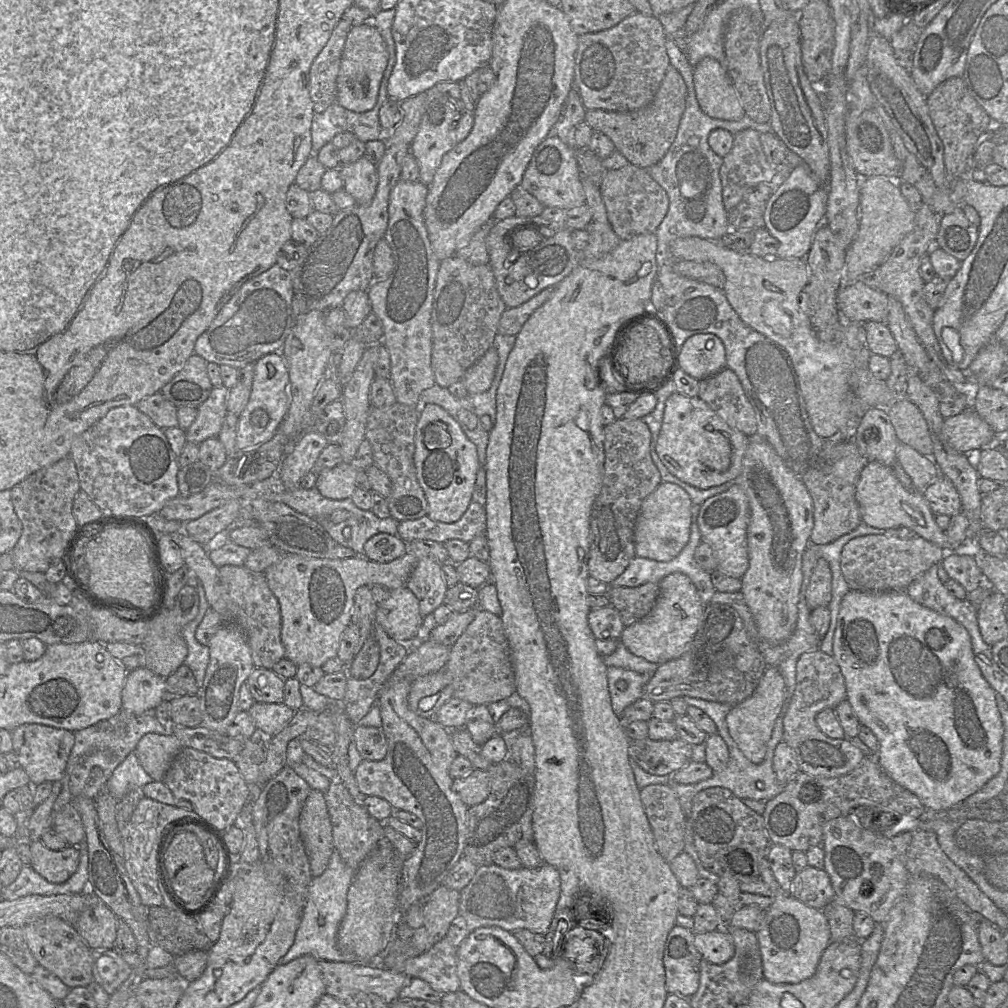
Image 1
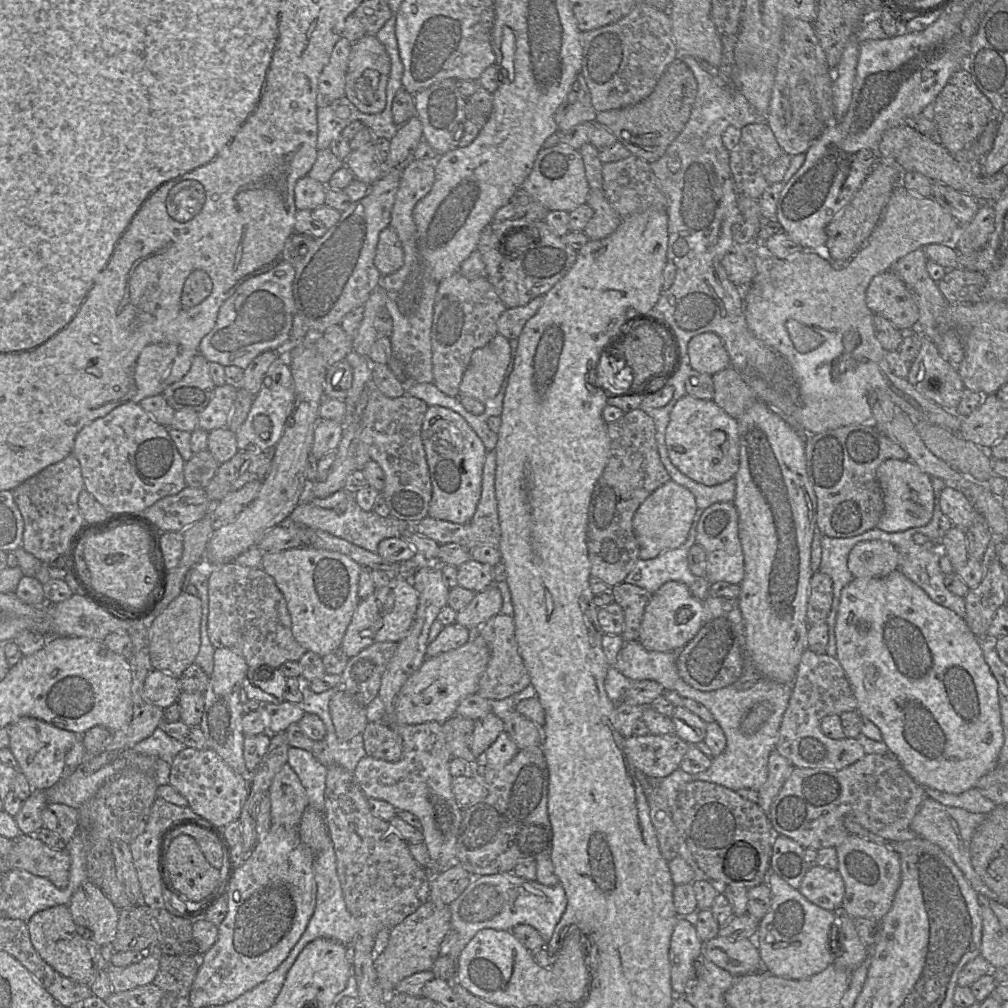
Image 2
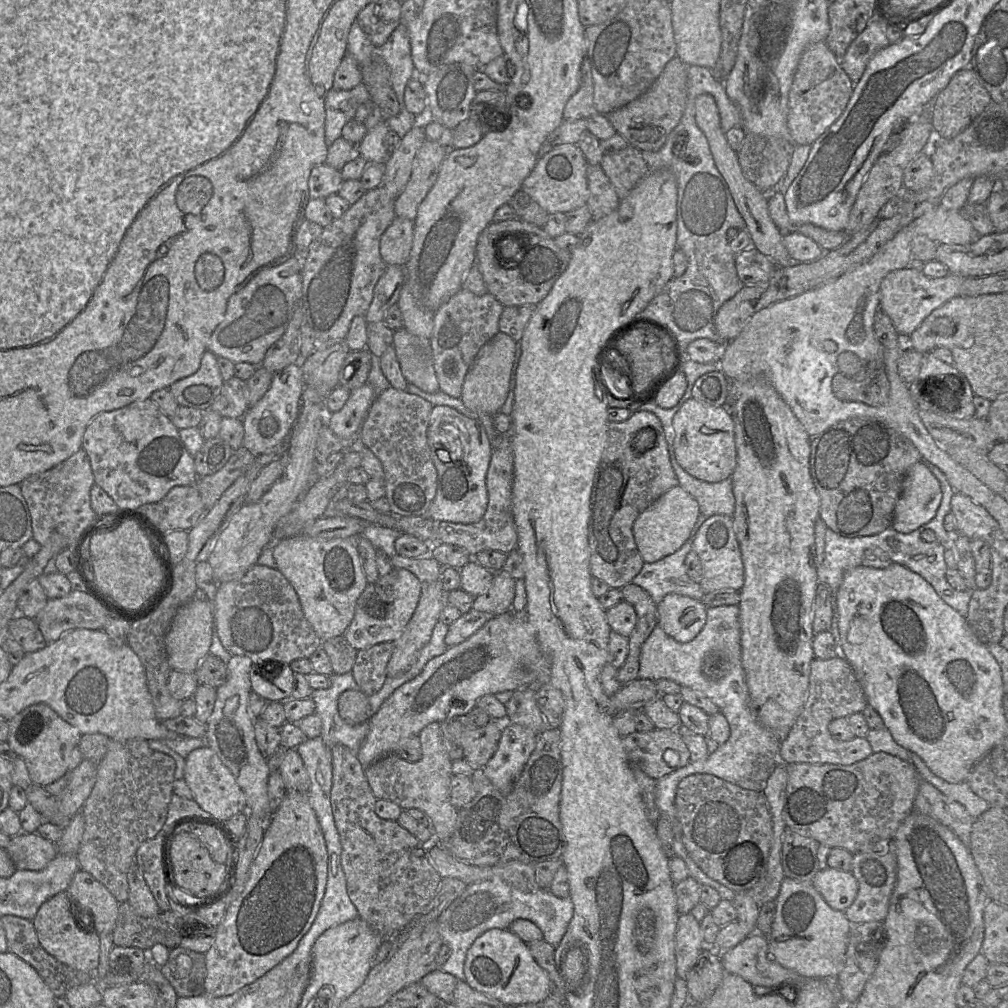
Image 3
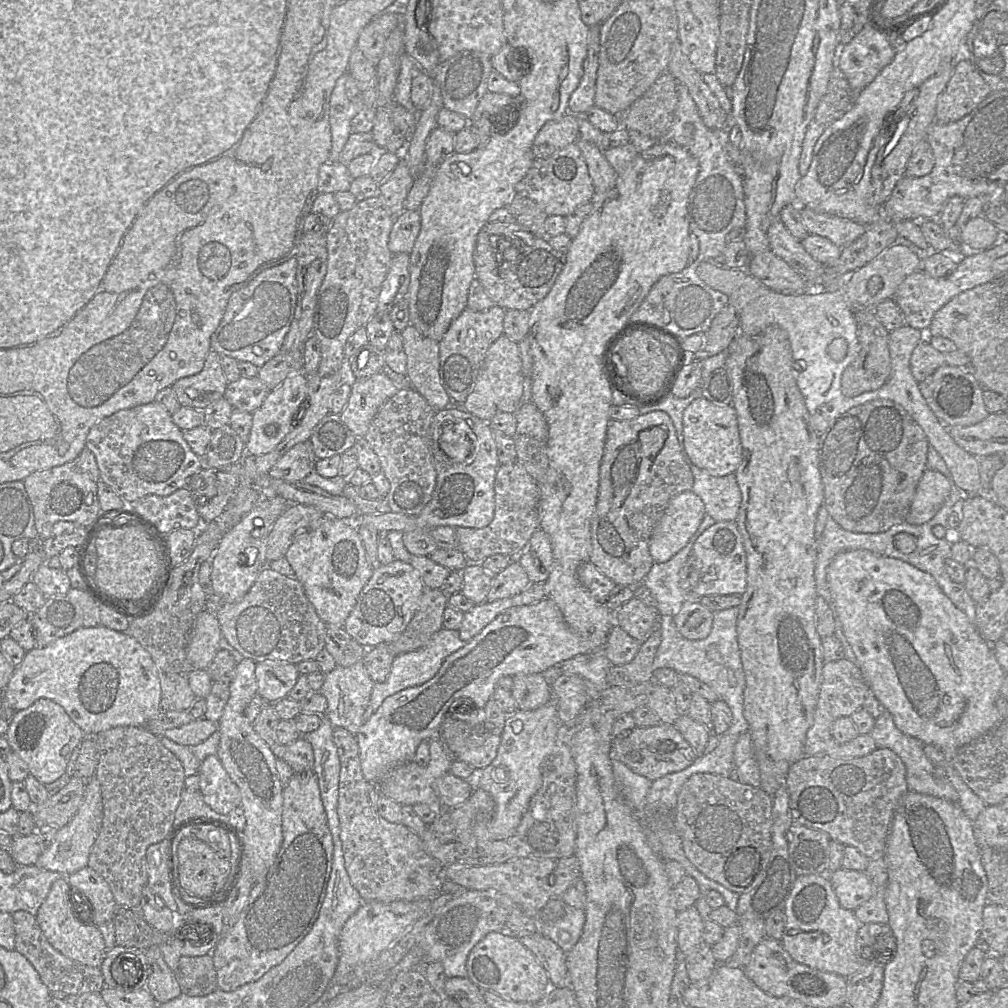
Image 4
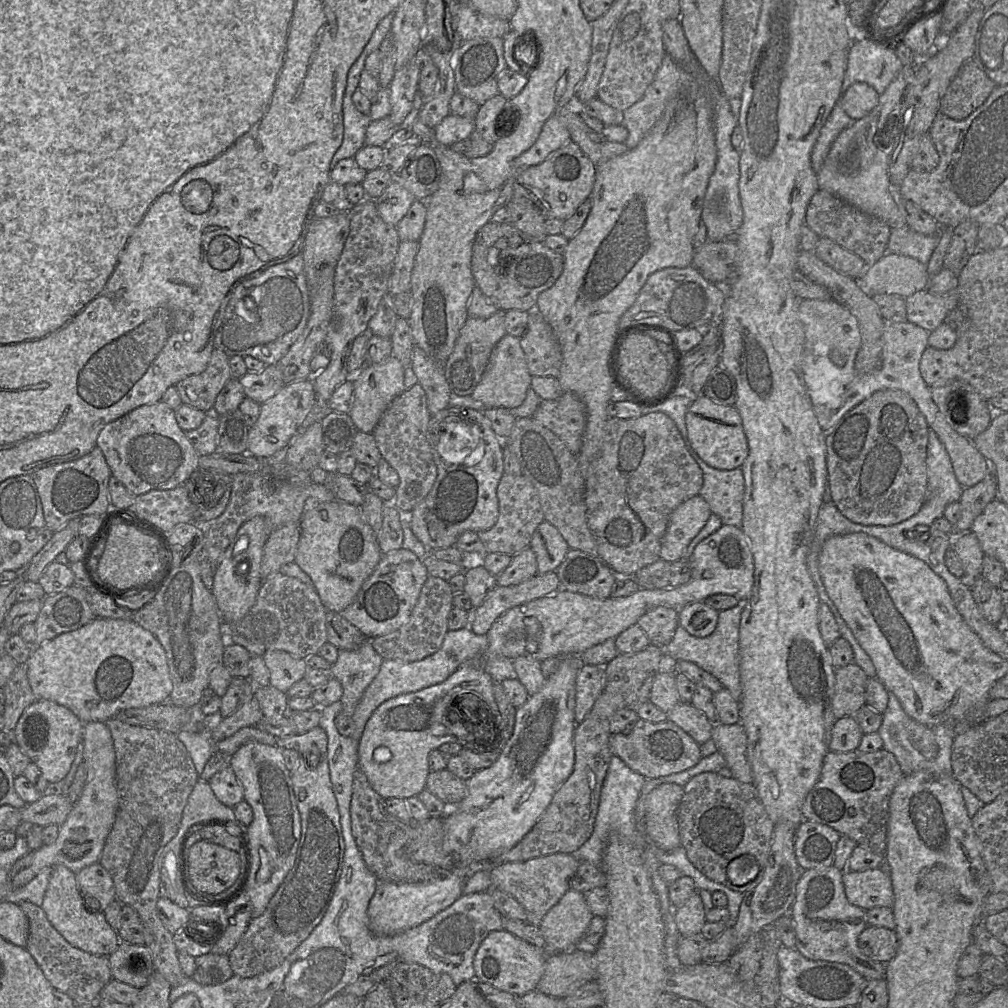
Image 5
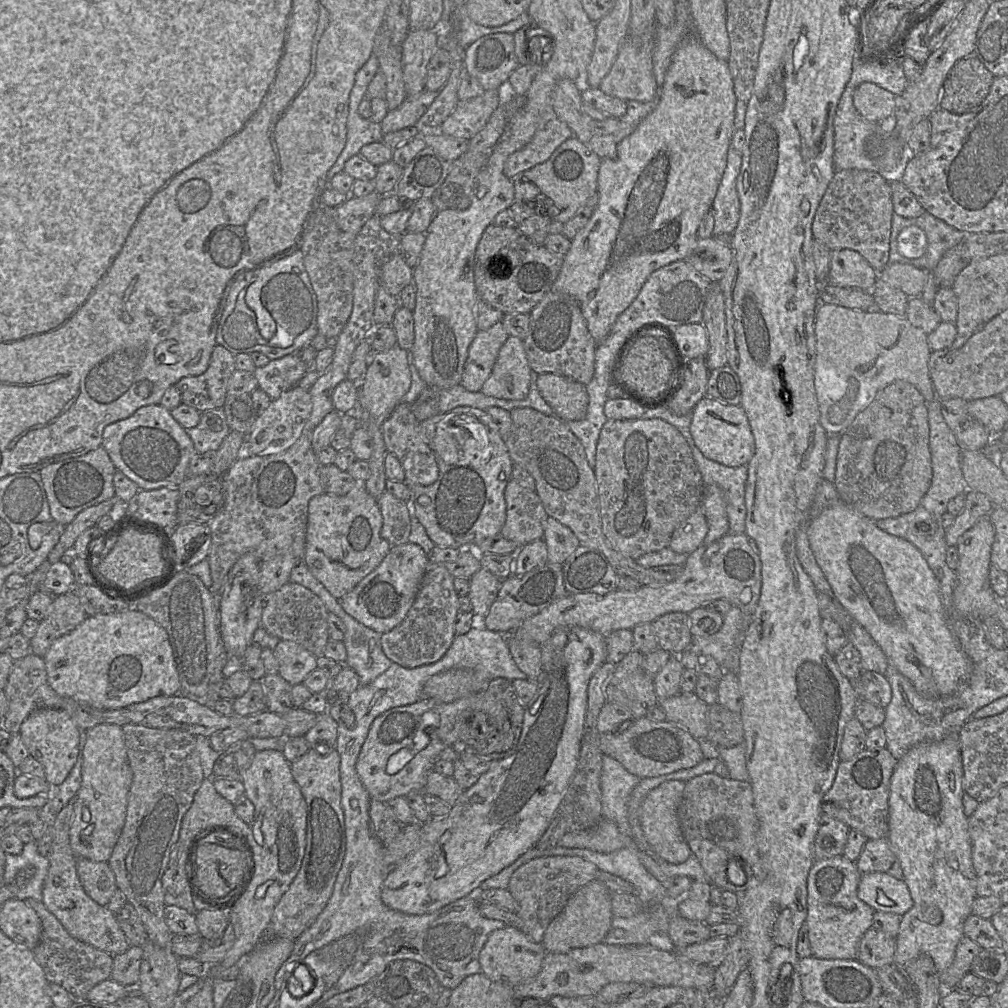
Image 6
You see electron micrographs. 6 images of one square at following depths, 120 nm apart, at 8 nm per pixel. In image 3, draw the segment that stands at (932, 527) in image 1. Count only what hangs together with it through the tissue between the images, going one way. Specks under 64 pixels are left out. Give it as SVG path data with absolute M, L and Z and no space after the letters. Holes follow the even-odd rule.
M918 461L907 471L897 500L891 528L909 534L930 522L942 501L938 479L924 461Z

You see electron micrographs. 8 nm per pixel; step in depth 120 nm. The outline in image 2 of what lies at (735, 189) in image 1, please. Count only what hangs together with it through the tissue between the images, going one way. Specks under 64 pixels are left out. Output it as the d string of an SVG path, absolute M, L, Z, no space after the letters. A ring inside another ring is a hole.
M767 123L750 124L741 129L737 146L730 151L729 165L736 194L758 200L771 185L781 182L789 168L792 157L778 144Z

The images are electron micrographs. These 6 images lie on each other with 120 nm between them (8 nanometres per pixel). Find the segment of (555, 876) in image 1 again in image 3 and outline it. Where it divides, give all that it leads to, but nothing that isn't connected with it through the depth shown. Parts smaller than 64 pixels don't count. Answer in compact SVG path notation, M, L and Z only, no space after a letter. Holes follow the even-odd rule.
M485 880L470 884L438 917L437 923L443 943L450 948L450 956L439 968L442 972L464 981L464 962L472 943L487 930L509 929L516 919L533 922L543 934L543 939L554 946L560 943L573 917L570 898L559 898L548 890L523 892L504 882Z

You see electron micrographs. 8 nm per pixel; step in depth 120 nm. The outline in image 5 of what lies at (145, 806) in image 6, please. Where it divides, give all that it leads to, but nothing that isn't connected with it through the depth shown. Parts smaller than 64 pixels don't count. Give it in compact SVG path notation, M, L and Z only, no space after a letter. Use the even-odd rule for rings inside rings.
M111 718L106 721L107 726L111 731L113 738L113 745L115 749L116 757L116 787L118 792L118 809L116 813L115 822L106 838L99 862L111 875L114 886L116 898L123 904L133 907L139 914L143 926L145 928L145 945L150 949L152 955L152 964L155 971L159 972L172 987L176 987L184 983L191 977L185 976L183 973L179 961L178 961L178 950L173 941L173 934L170 933L164 924L162 923L159 913L157 910L157 901L160 897L160 857L164 847L167 843L177 834L180 821L182 818L183 809L187 803L187 799L193 790L195 784L199 780L199 775L195 769L194 763L185 747L185 745L178 739L177 734L168 732L161 729L149 728L145 726L130 725L117 718Z

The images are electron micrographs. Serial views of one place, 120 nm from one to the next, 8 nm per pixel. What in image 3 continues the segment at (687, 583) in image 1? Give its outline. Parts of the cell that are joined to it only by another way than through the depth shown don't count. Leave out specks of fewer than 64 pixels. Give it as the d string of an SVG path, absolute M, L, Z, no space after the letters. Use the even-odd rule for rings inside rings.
M667 594L657 604L657 625L680 643L693 640L705 625L707 608L702 601L679 594Z

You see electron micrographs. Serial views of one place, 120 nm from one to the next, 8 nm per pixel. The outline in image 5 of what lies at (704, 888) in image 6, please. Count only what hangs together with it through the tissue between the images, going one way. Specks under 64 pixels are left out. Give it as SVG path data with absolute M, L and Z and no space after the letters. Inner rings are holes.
M699 891L695 892L683 905L676 907L675 922L680 935L702 933L707 922L706 912Z

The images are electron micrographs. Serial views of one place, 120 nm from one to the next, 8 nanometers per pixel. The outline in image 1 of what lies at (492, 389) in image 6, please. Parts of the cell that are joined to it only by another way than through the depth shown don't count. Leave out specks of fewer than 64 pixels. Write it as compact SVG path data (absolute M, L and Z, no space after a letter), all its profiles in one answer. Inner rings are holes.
M491 346L463 375L462 381L469 393L483 393L493 382L499 356Z

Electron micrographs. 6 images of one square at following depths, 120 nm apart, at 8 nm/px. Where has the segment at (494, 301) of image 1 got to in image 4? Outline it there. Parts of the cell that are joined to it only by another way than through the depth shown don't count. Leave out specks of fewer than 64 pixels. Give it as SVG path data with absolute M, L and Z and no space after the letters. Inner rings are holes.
M498 305L483 311L465 308L438 342L442 386L454 404L463 404L472 391L488 348L504 334L504 316L505 309Z

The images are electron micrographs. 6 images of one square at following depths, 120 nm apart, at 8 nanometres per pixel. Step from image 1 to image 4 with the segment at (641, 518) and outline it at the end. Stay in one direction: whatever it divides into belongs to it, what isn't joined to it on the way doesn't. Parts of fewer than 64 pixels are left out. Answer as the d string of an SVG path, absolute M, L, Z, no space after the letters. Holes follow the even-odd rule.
M692 491L673 497L650 538L649 552L654 563L664 563L683 549L695 534L703 517L705 507Z

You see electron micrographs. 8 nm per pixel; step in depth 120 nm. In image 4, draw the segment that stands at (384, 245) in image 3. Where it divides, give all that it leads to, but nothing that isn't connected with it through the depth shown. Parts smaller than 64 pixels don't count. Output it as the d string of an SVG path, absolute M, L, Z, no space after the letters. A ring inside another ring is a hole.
M403 210L394 219L388 247L393 255L411 253L421 228L418 210Z

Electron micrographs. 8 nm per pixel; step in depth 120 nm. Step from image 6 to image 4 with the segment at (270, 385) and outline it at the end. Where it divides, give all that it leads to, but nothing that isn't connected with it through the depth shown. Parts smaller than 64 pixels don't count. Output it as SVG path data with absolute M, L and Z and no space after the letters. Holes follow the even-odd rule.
M240 376L238 380L227 384L223 396L233 409L253 413L263 404L270 391L258 377Z

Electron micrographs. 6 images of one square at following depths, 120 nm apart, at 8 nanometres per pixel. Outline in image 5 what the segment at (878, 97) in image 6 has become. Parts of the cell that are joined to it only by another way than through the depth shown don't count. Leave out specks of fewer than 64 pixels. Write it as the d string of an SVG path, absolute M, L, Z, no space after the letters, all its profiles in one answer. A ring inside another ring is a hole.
M864 82L851 85L841 96L841 106L854 120L866 116L878 103L879 94Z

